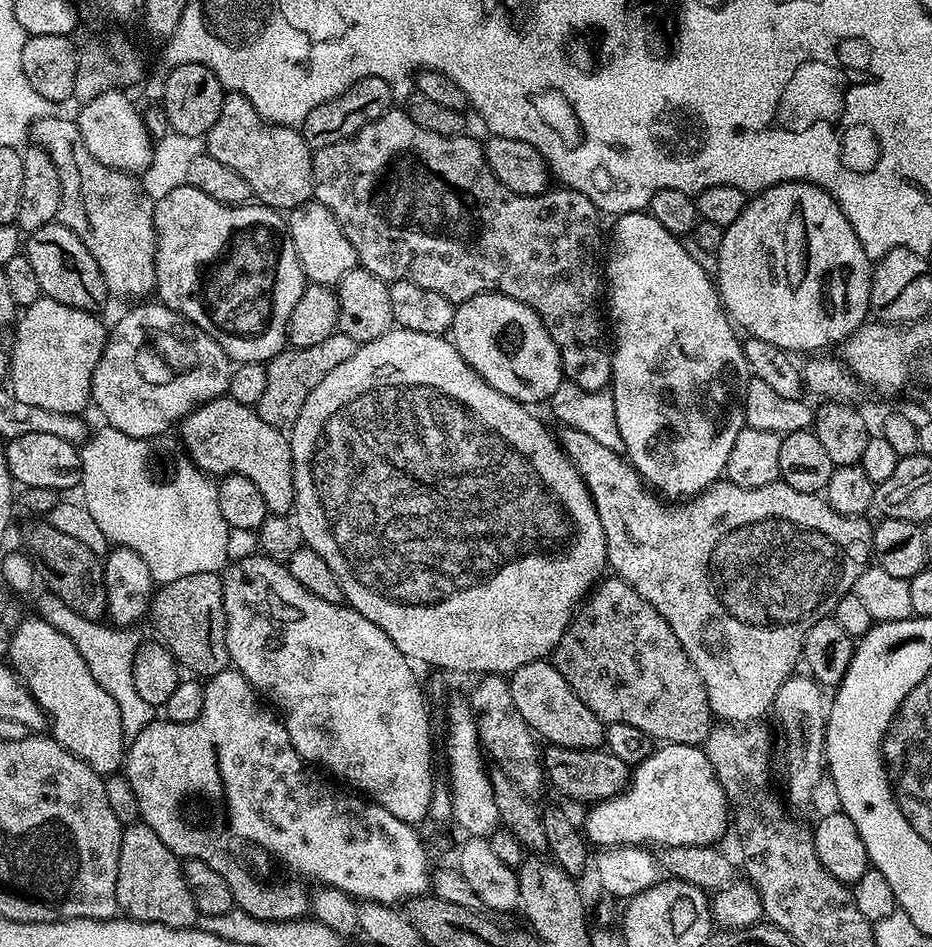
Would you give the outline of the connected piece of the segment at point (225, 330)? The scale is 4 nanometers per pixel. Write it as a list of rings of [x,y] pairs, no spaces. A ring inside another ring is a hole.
[[[184,183],[178,186],[177,189],[170,191],[166,198],[156,201],[154,226],[156,227],[155,295],[158,297],[159,303],[165,304],[170,310],[180,313],[191,324],[197,324],[211,340],[218,342],[218,346],[222,346],[222,350],[228,355],[228,359],[233,362],[241,364],[267,362],[273,360],[279,352],[284,351],[288,339],[290,314],[294,314],[294,306],[297,304],[298,298],[302,298],[306,281],[302,266],[298,262],[298,254],[294,250],[294,242],[290,242],[288,237],[288,225],[285,217],[277,209],[269,208],[267,204],[259,202],[223,204],[214,198],[210,198],[210,194],[202,194],[202,190]],[[194,290],[196,290],[196,298],[188,298]]]

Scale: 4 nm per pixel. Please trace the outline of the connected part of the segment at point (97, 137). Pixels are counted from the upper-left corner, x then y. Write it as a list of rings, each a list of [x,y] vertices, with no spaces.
[[[124,90],[98,94],[98,98],[79,105],[80,116],[77,115],[75,121],[80,127],[82,142],[86,142],[86,150],[90,150],[98,162],[123,172],[142,174],[151,164],[154,139],[144,124],[141,109],[132,105],[128,95]]]

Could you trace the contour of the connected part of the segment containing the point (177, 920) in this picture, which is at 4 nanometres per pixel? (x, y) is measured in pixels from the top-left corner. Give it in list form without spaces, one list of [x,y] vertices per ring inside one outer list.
[[[146,823],[129,824],[120,833],[116,907],[127,919],[147,924],[191,928],[197,923],[198,913],[190,886],[186,886],[181,857],[175,856]]]

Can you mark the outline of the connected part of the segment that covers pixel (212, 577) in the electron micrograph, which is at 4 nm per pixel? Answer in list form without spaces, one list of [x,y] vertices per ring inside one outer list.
[[[203,572],[202,574],[186,574],[186,578],[178,578],[169,584],[159,585],[152,597],[150,620],[156,623],[160,631],[159,639],[163,641],[172,657],[181,669],[190,671],[200,678],[216,676],[229,667],[228,647],[226,646],[226,606],[224,605],[224,582],[220,572]]]

